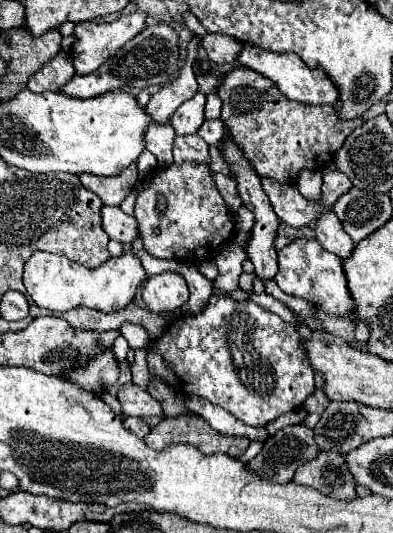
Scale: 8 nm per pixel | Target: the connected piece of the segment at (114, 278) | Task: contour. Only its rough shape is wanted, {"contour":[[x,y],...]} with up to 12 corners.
{"contour":[[36,252],[24,266],[46,310],[116,312],[146,278],[136,254],[90,270]]}

